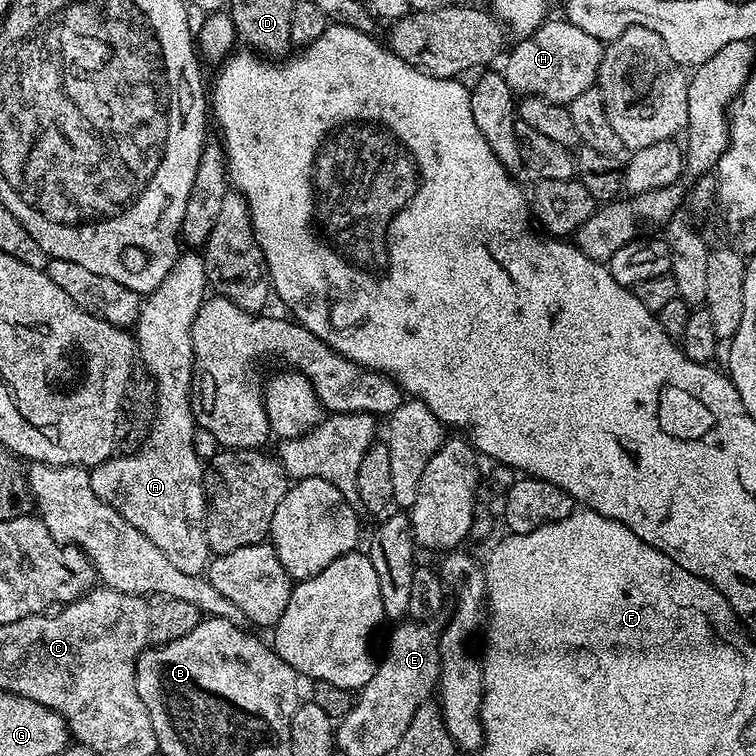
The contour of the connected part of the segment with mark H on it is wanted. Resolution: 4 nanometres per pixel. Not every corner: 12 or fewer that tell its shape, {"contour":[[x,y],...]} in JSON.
{"contour":[[567,18],[517,39],[502,65],[513,93],[569,105],[604,53]]}

